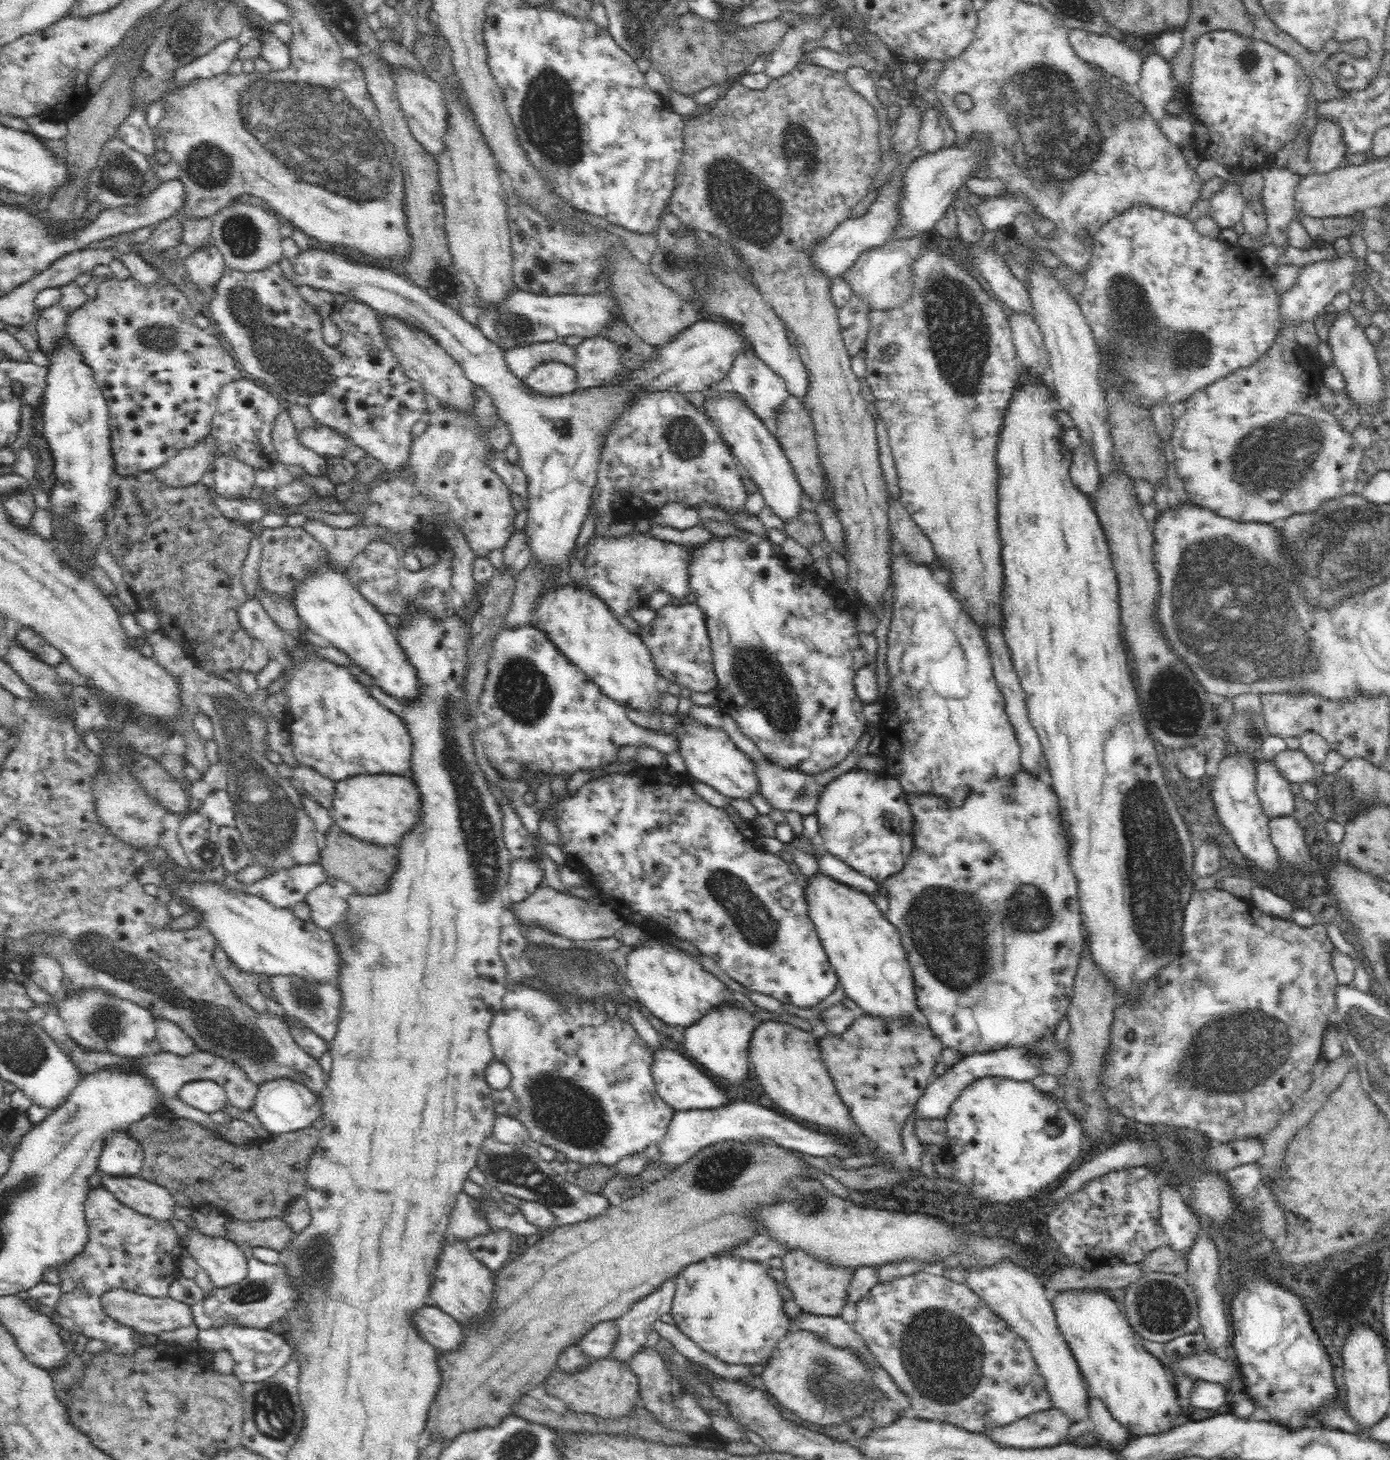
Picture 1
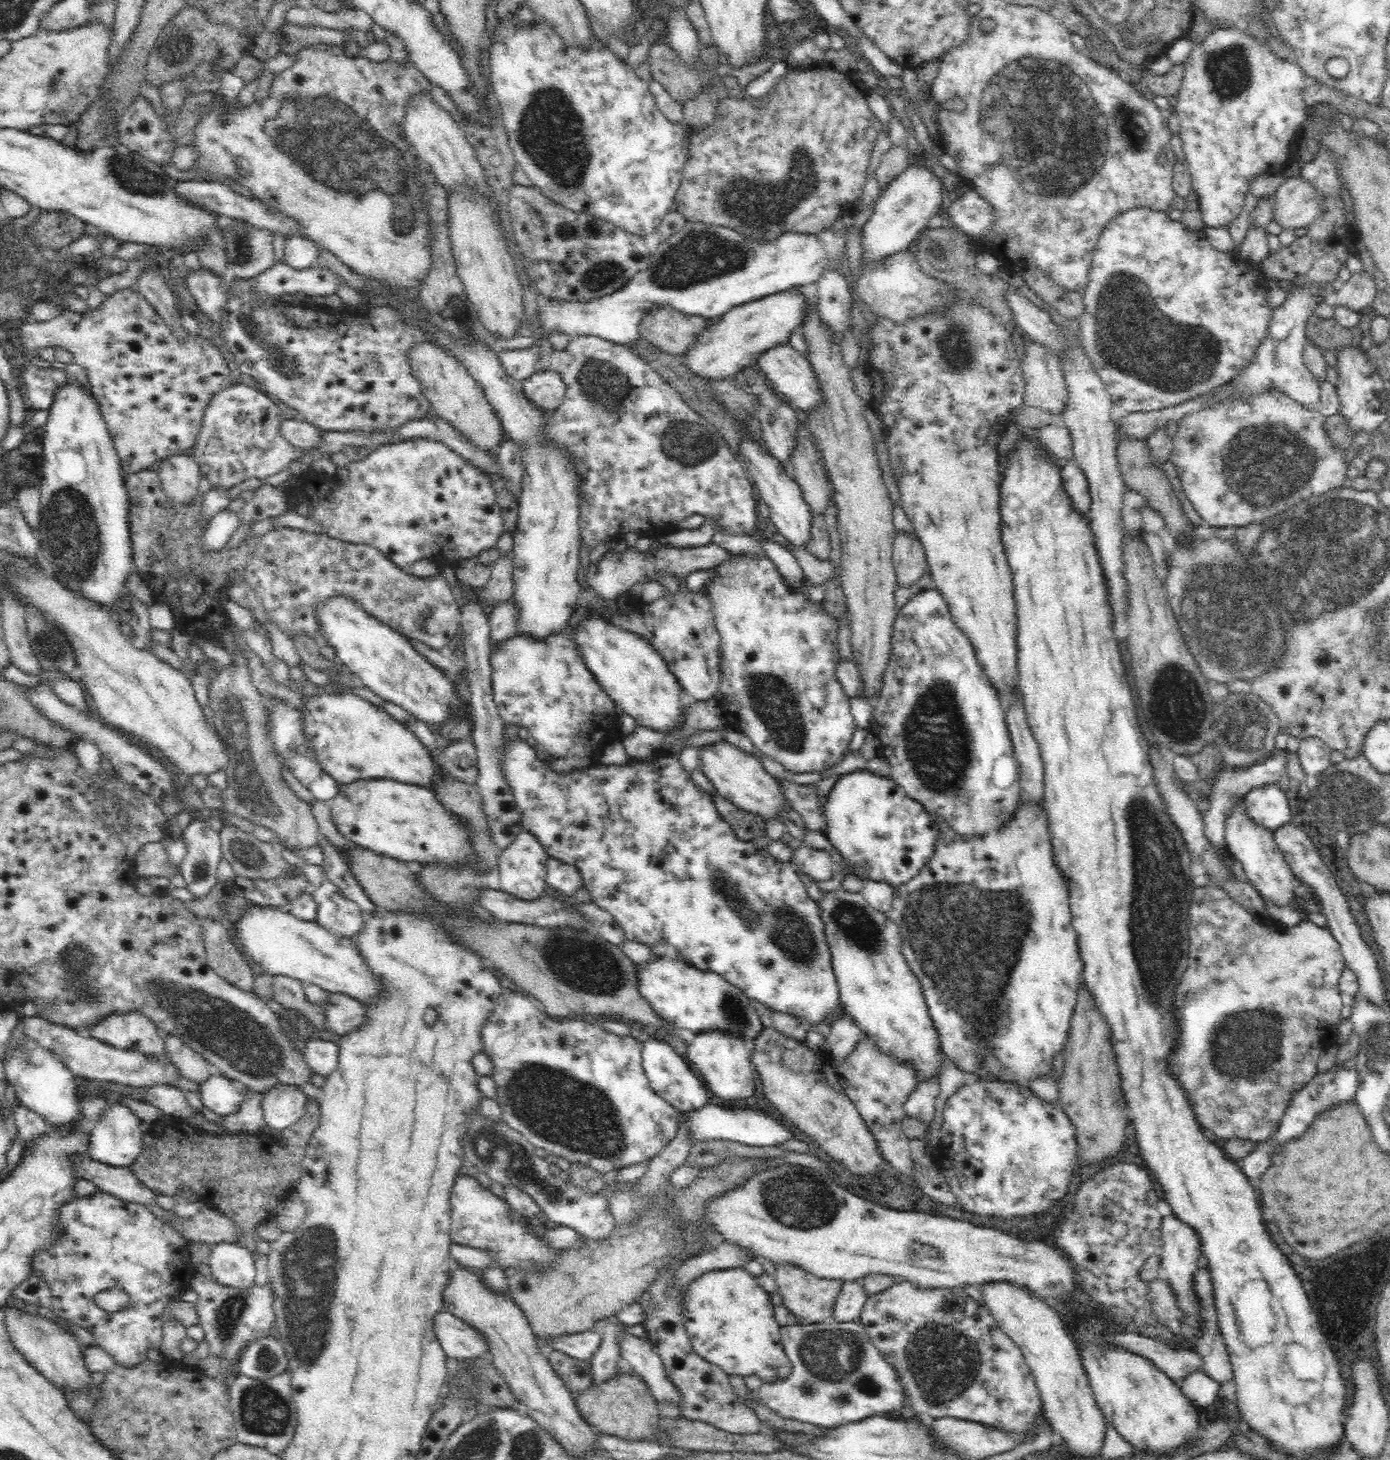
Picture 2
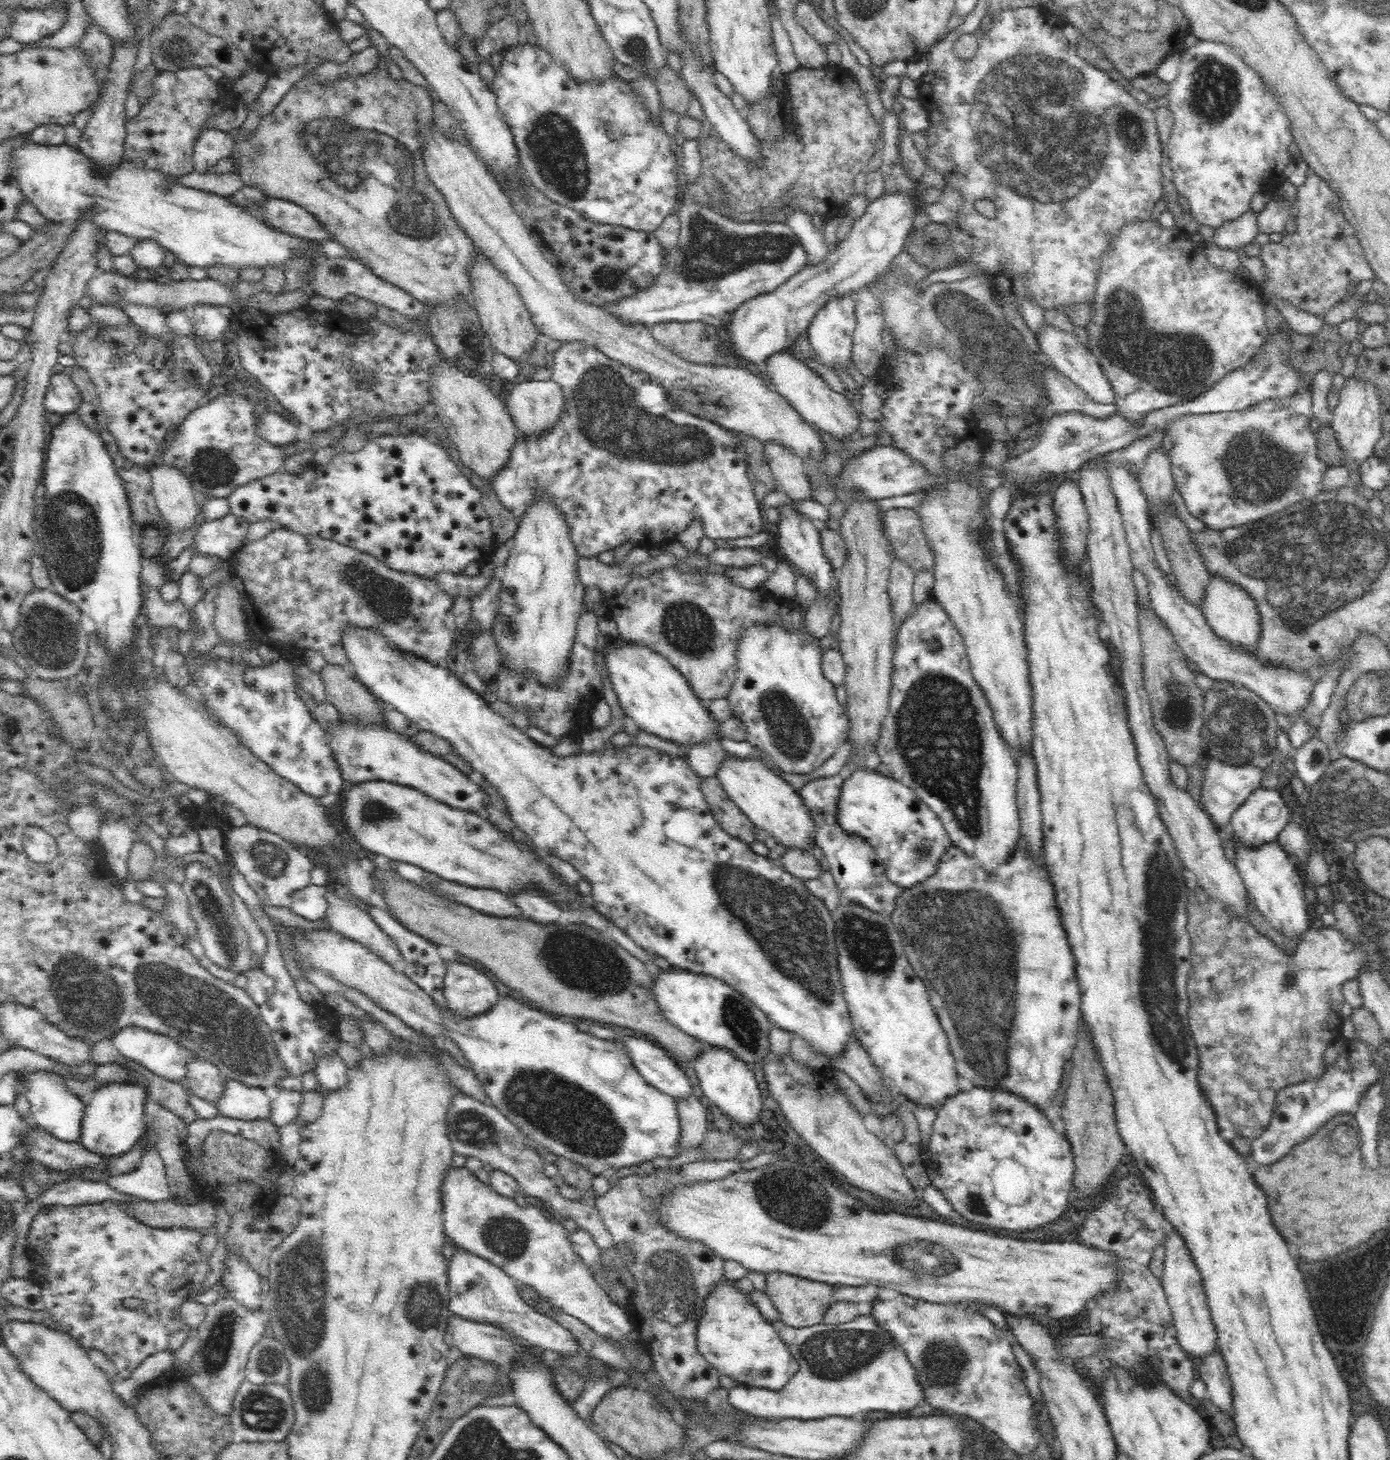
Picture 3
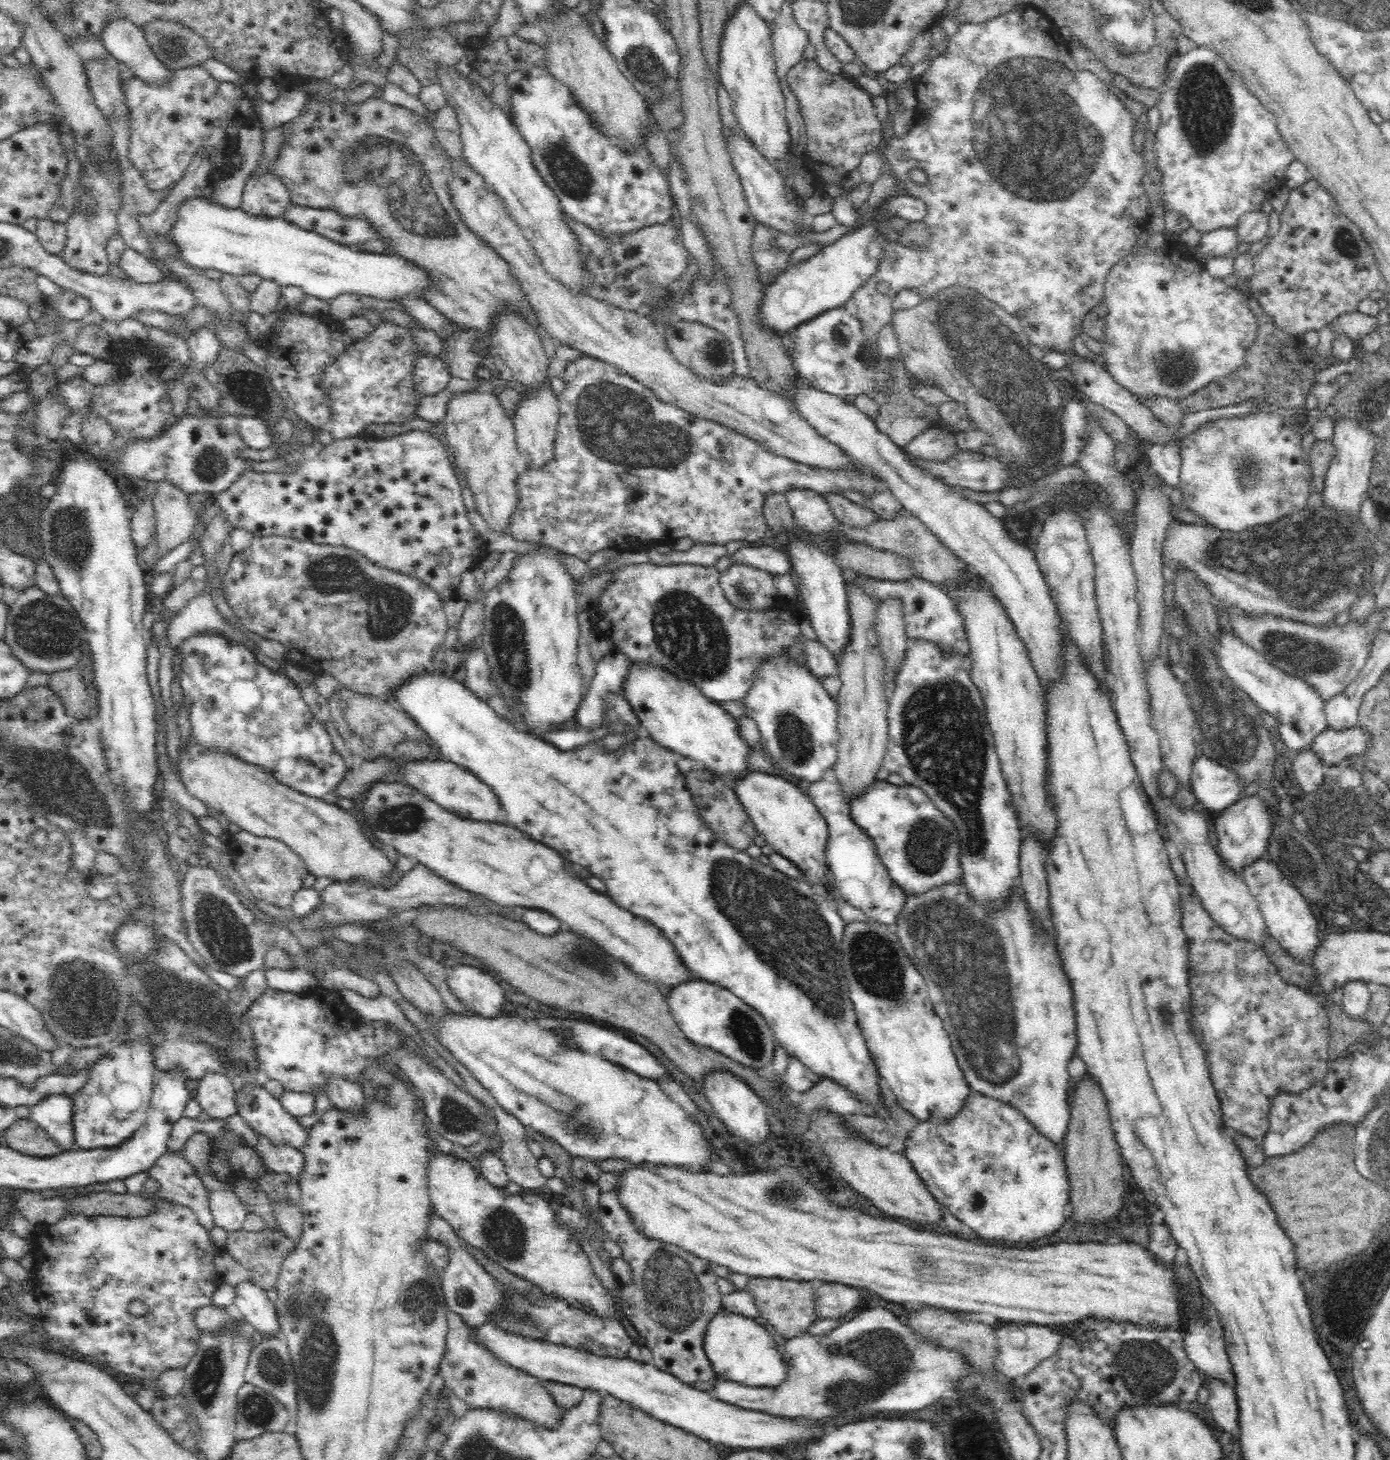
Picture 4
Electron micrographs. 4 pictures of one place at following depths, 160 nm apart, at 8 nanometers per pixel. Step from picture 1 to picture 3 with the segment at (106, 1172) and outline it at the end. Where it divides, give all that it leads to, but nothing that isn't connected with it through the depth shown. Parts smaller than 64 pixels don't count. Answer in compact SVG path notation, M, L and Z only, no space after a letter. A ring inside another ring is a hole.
M109 1083L98 1088L92 1102L86 1107L81 1127L82 1144L89 1152L110 1159L126 1158L137 1148L142 1134L147 1130L144 1122L144 1089L132 1084Z

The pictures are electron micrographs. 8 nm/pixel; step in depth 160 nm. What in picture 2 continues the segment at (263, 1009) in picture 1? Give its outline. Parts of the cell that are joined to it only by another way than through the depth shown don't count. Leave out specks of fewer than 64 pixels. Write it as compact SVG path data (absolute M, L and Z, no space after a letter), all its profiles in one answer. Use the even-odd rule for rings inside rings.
M203 918L207 957L214 972L246 993L254 993L254 972L218 921Z

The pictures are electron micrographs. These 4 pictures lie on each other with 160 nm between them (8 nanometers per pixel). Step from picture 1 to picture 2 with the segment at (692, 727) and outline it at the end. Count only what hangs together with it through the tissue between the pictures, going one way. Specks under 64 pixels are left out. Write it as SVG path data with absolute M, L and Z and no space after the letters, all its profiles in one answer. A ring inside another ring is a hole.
M725 739L698 746L697 751L699 758L697 768L714 785L718 795L750 813L759 813L764 818L780 819L777 815L780 809L785 807L785 803L778 789L778 783L774 781L774 776L764 770L761 761L752 753L743 751Z

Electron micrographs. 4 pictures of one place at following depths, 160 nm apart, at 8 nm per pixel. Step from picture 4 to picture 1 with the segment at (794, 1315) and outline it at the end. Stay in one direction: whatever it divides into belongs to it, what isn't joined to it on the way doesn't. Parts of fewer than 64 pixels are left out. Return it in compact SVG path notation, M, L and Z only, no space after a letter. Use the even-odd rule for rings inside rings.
M805 1248L790 1249L783 1257L787 1277L786 1285L795 1294L797 1305L803 1312L837 1317L849 1302L850 1286L854 1280L854 1268L832 1262L821 1254L810 1254Z

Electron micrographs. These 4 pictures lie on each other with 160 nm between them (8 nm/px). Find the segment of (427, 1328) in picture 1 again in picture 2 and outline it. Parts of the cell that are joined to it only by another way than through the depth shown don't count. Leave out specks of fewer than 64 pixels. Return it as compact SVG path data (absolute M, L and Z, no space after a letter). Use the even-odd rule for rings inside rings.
M442 1308L432 1318L432 1331L448 1358L474 1359L487 1350L476 1329Z

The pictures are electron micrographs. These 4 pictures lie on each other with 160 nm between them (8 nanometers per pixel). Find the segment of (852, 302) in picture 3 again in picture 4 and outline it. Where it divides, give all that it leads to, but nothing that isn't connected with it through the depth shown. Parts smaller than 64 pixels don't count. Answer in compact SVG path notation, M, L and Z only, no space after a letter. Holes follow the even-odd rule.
M851 305L836 306L820 313L792 335L795 343L792 359L798 373L805 376L814 388L844 396L866 393L876 380L879 380L879 386L887 386L888 373L883 366L886 360L878 360L879 369L876 369L864 363L859 356L864 342L862 335L860 322Z

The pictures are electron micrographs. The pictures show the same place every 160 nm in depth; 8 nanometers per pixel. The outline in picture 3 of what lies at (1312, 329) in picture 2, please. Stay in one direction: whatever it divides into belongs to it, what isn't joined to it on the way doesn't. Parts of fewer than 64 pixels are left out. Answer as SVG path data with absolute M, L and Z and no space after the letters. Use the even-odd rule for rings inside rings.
M1326 322L1318 333L1294 331L1291 338L1294 366L1300 370L1307 384L1311 384L1318 368L1325 368L1333 374L1340 371L1344 357L1350 352L1350 342L1342 338L1339 326Z

